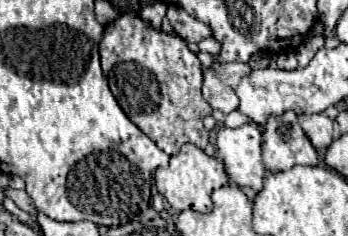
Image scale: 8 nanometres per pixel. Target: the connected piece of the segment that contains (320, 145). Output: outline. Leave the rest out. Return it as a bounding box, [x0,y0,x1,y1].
[298,115,332,149]

